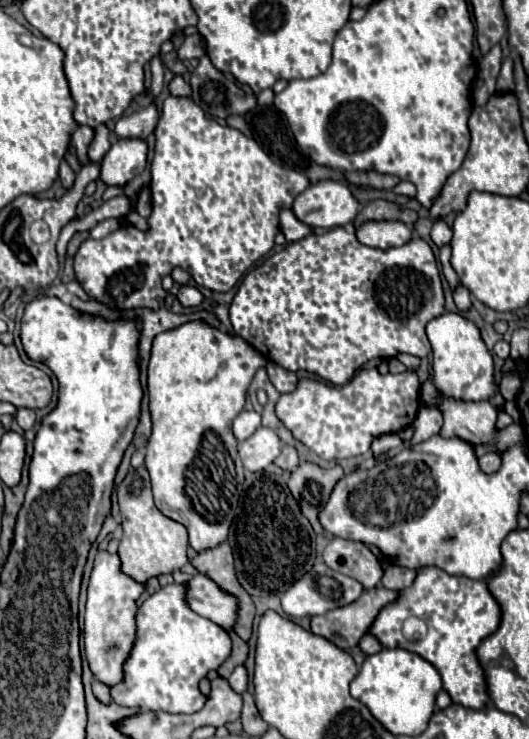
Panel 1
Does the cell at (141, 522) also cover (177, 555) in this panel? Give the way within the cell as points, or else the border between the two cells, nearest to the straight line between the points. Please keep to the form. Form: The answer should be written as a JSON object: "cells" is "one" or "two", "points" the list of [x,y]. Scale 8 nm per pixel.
{"cells":"one","points":[[166,546]]}

